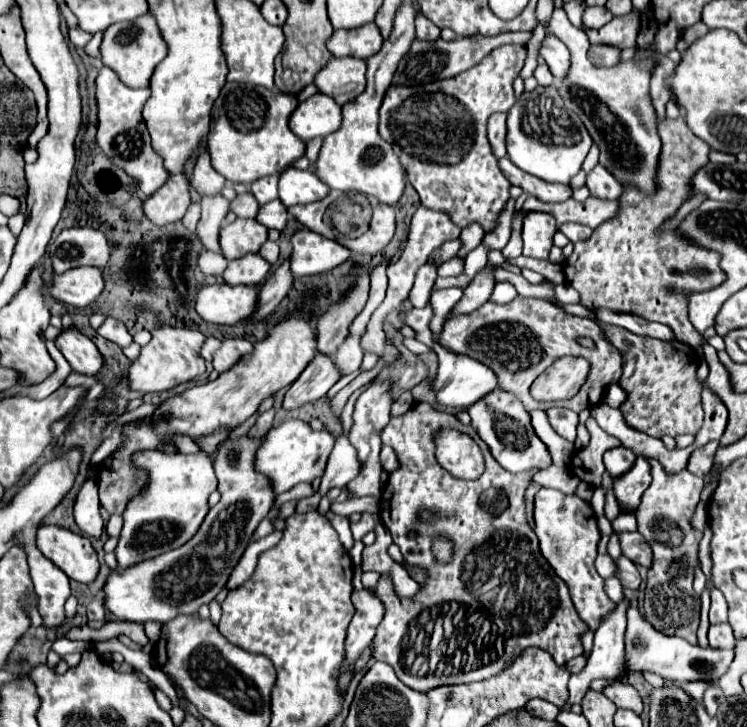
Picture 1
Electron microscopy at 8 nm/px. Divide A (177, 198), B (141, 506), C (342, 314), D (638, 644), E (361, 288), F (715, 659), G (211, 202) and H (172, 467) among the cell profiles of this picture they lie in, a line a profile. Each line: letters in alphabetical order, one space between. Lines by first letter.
A
B H
C E
D F
G

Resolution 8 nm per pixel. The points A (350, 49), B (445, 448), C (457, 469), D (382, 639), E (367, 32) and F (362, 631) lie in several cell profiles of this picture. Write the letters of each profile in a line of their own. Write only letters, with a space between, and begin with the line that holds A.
A E
B C
D
F

